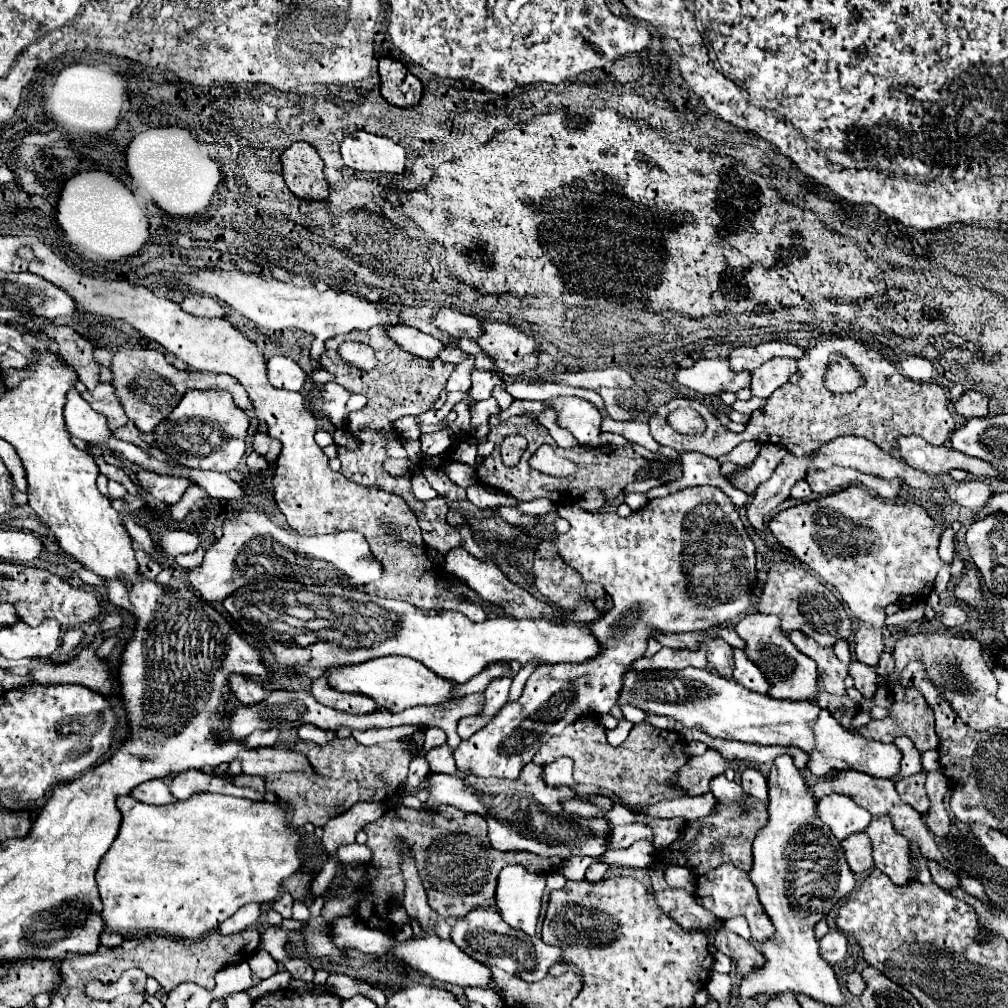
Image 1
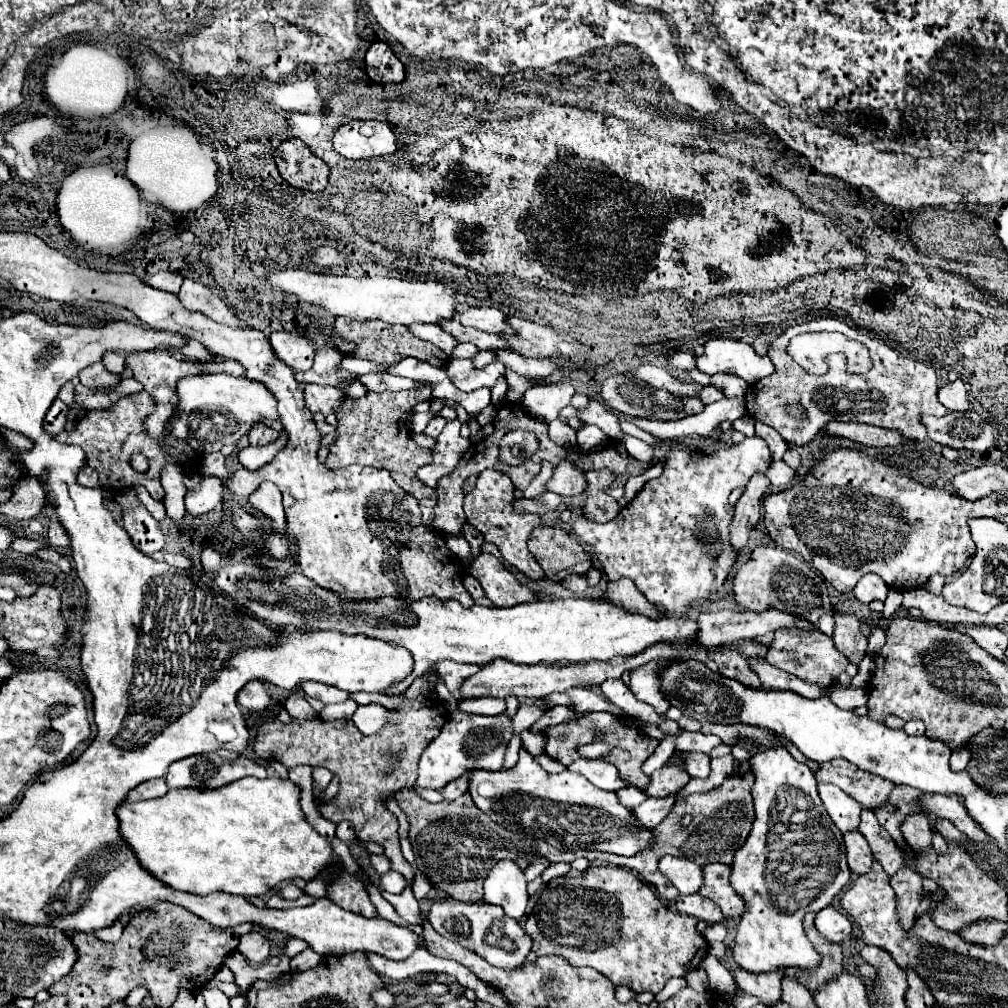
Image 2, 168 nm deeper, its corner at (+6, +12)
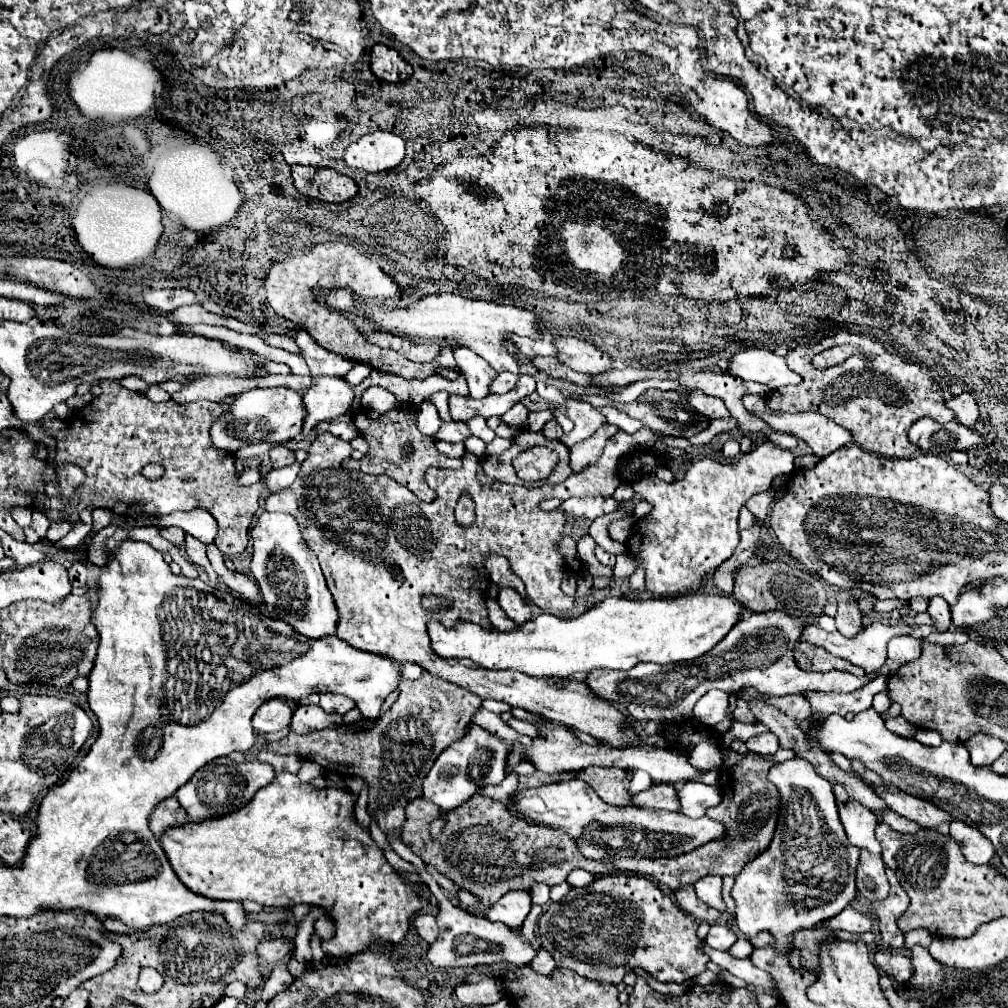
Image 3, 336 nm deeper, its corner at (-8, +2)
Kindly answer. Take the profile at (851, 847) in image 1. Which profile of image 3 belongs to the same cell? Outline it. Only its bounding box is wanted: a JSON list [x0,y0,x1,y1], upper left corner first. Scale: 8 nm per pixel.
[856,850,890,902]

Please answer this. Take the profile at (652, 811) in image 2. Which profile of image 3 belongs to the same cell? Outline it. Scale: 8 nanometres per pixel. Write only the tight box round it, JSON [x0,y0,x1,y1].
[680,782,722,818]

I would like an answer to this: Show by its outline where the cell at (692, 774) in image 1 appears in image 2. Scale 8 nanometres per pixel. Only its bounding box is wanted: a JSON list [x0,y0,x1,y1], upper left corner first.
[644,764,690,796]

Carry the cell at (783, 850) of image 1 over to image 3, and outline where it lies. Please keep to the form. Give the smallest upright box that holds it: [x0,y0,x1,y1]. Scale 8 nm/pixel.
[732,758,860,954]

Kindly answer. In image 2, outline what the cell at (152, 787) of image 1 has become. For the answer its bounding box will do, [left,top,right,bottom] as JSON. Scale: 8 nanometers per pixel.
[126,778,168,804]

